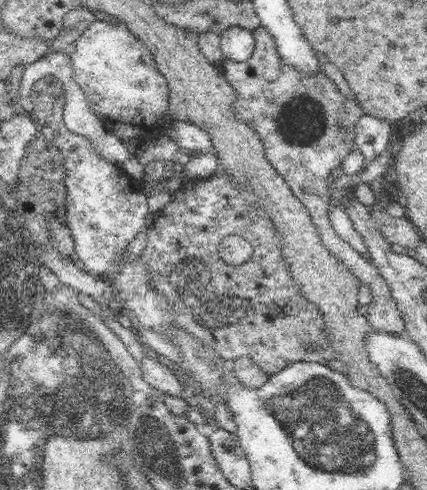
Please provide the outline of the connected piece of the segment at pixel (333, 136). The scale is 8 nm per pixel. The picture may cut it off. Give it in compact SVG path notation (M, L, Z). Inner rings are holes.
M260 25L252 31L252 34L255 40L254 51L248 61L235 62L226 58L222 65L217 68L223 73L225 80L233 86L233 90L237 94L237 99L234 101L237 120L251 126L259 134L263 148L265 148L267 160L279 172L279 175L285 179L294 195L309 210L311 220L313 220L323 244L353 270L353 274L359 278L360 283L366 283L371 288L372 303L365 316L372 328L377 331L385 331L391 336L405 334L404 321L397 309L397 302L395 302L395 298L393 298L391 290L389 290L389 282L383 279L371 259L365 258L335 232L328 218L328 209L335 200L335 197L328 189L329 173L335 167L341 166L343 160L352 150L354 130L359 119L364 115L363 108L356 100L347 99L345 95L341 95L337 85L327 74L319 71L315 75L308 75L288 65L282 59L282 56L279 55L277 42L267 32L267 28Z

